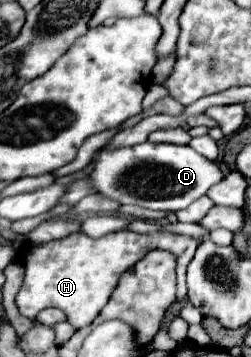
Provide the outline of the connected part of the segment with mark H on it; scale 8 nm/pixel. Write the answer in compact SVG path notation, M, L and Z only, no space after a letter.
M128 230L110 232L102 238L90 238L84 232L74 232L74 234L60 238L60 240L52 240L52 242L44 242L44 244L30 244L22 252L24 282L22 282L22 288L16 296L16 306L18 306L20 314L28 320L36 320L36 314L44 308L60 308L68 316L68 322L76 330L82 326L88 326L100 314L102 306L106 304L106 300L114 292L114 286L118 286L118 276L122 276L126 270L130 270L130 266L134 266L134 262L138 262L138 258L142 258L150 250L168 250L178 258L178 266L176 266L178 294L176 294L176 298L182 300L182 298L186 298L186 266L192 260L198 244L200 244L200 240L178 236L178 234L166 234L166 232L162 232L162 234L136 234L136 232L128 232Z

